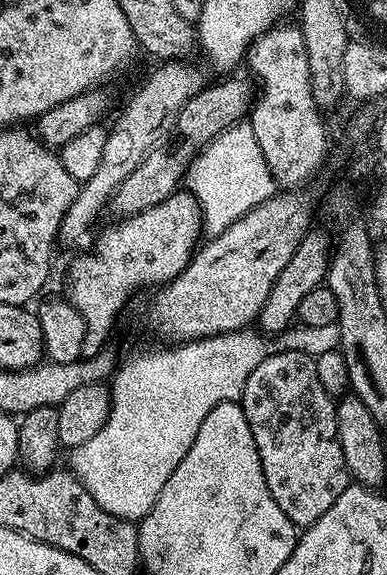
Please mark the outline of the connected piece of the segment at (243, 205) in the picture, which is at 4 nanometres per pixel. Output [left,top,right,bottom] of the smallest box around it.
[187,122,275,237]

